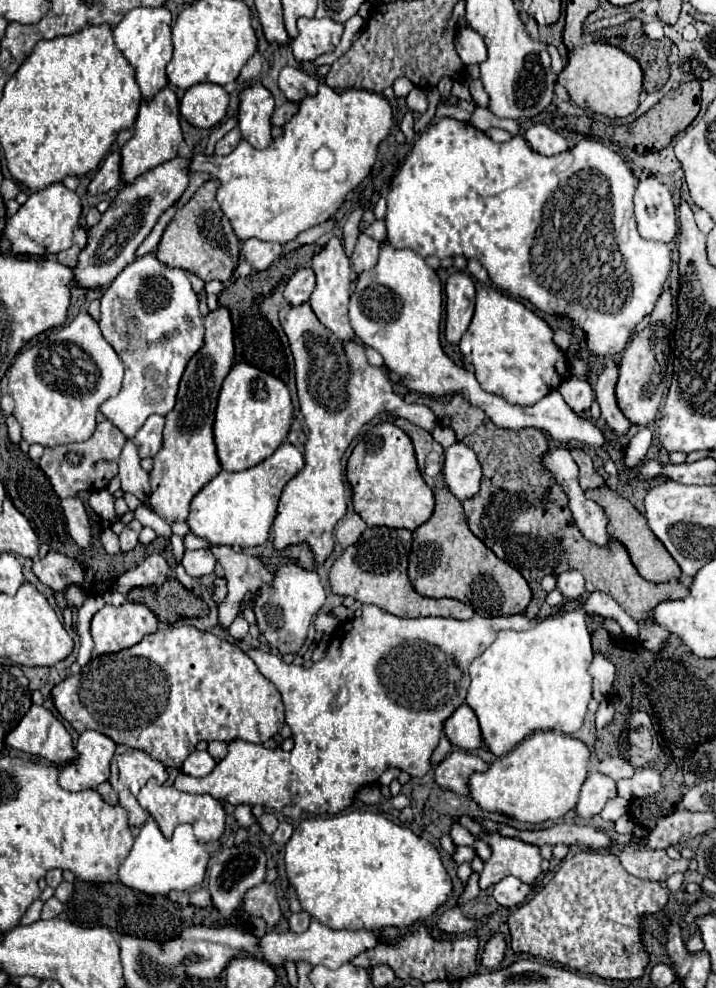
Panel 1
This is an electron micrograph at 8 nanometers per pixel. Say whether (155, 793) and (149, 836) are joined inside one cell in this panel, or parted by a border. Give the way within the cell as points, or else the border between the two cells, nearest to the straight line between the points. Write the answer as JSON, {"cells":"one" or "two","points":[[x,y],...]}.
{"cells":"two","points":[[150,817],[155,819],[159,830],[161,830],[165,838],[171,838],[179,824],[189,823],[193,827],[196,837],[201,842],[210,845]]}

